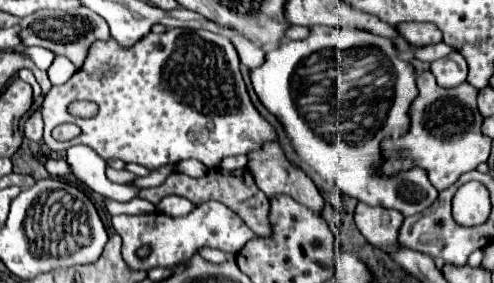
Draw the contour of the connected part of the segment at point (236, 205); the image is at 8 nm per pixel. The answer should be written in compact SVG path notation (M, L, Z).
M240 168L234 172L226 172L226 170L210 170L206 176L202 178L192 178L186 174L172 174L166 178L166 184L160 184L156 188L144 188L140 192L140 198L158 204L164 196L168 194L176 194L182 198L188 198L192 204L204 204L210 200L218 200L222 204L226 204L230 210L234 210L250 228L254 234L262 236L262 234L270 234L270 226L268 226L268 198L266 194L254 184L254 176L250 176L248 168Z

